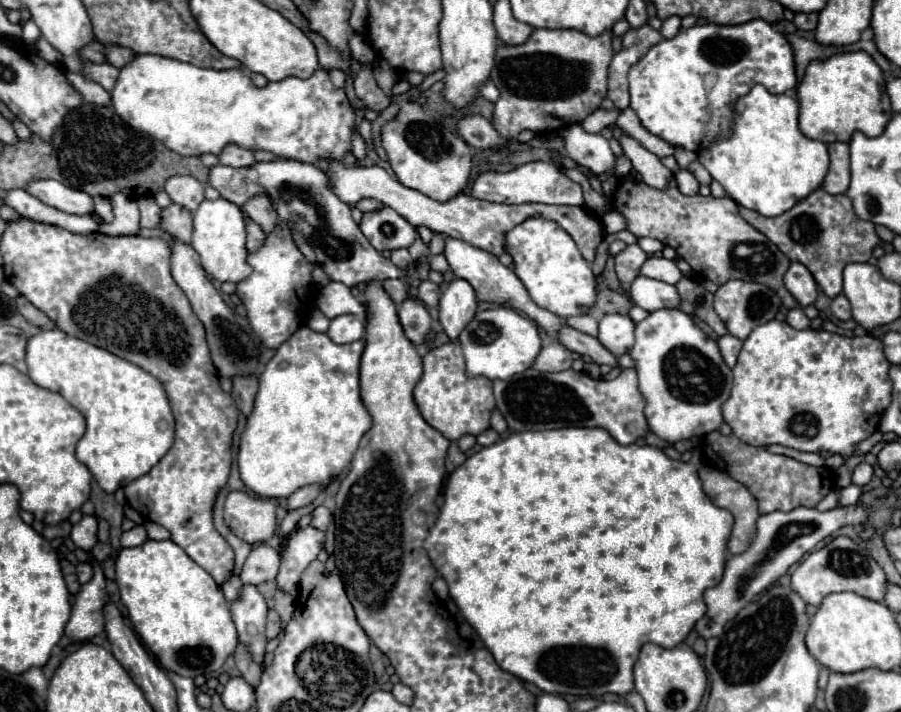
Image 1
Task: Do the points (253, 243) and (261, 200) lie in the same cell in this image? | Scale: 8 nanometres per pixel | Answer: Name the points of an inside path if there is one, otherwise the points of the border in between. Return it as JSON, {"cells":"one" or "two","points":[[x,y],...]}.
{"cells":"two","points":[[245,213],[255,223],[258,223],[266,234]]}

